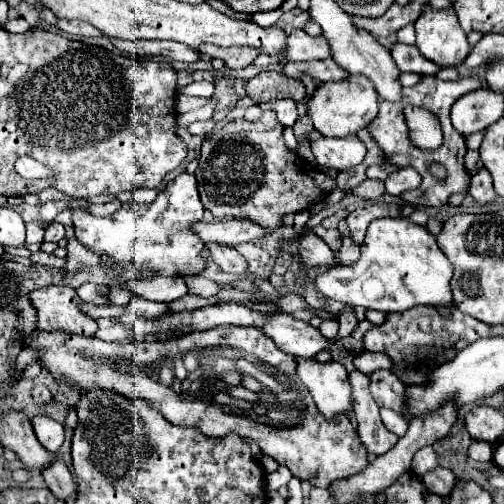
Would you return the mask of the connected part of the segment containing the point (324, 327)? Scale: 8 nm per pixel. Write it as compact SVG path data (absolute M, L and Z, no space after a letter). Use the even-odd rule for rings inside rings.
M323 320L321 325L319 326L319 330L323 336L332 339L337 336L339 325L336 320Z

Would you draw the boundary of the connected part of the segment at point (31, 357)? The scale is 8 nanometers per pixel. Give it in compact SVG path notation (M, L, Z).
M22 349L20 355L18 355L18 359L16 359L18 377L20 377L20 371L22 371L26 365L30 365L32 361L36 361L36 359L38 359L38 351L34 351L34 349Z

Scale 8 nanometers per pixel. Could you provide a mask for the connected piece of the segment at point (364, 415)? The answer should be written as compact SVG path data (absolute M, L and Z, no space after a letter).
M360 371L350 373L350 385L352 385L352 399L354 399L354 413L358 417L358 435L366 447L368 453L382 455L390 451L398 437L390 433L378 413L378 405L372 399L368 391L368 375Z

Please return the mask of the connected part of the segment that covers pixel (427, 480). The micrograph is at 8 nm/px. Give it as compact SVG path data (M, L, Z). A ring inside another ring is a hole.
M436 467L434 471L422 475L422 481L424 481L424 485L426 485L432 493L436 493L436 495L440 495L440 497L448 497L450 491L452 491L452 487L454 487L454 483L456 483L456 475L454 475L450 469Z

